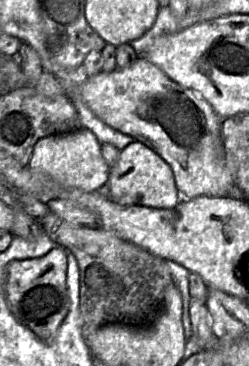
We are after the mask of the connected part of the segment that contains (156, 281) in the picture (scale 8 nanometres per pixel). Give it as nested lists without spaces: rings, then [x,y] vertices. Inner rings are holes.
[[[49,213],[38,221],[43,231],[64,249],[72,252],[79,265],[79,311],[82,333],[87,342],[88,336],[99,327],[110,323],[132,326],[146,326],[159,314],[164,292],[172,282],[166,260],[130,243],[101,227],[89,228],[71,223]]]

